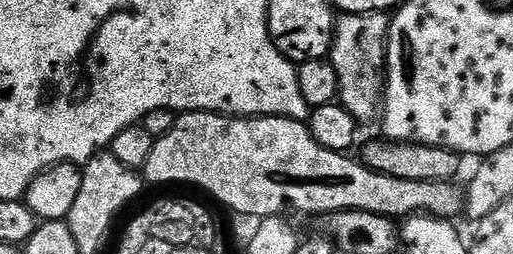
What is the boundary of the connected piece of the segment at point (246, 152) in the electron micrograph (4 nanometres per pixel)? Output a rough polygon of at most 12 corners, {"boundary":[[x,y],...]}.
{"boundary":[[178,115],[143,169],[239,216],[461,216],[286,116]]}

